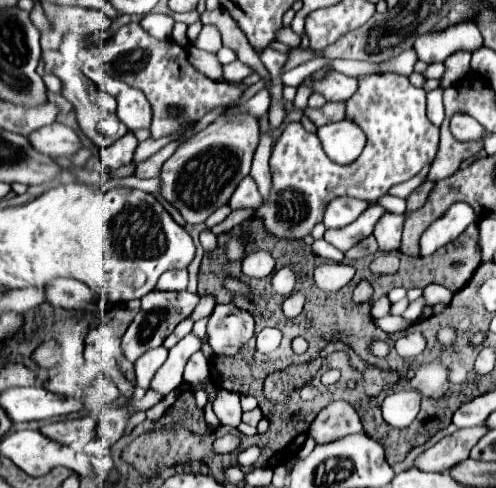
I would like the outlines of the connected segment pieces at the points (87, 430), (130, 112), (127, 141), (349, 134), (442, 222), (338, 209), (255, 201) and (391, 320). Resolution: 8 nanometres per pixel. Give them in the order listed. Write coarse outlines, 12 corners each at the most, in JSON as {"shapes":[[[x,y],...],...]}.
{"shapes":[[[96,416],[50,422],[40,432],[60,444],[96,436]],[[104,70],[82,72],[118,102],[118,118],[148,128],[150,104],[142,90],[110,78]],[[132,132],[100,150],[110,170],[130,164],[138,140]],[[350,120],[320,126],[328,158],[354,162],[366,144]],[[454,204],[420,238],[420,256],[456,240],[476,214]],[[334,198],[324,214],[326,228],[352,224],[370,204]],[[250,176],[238,184],[228,202],[232,210],[262,204],[262,196]],[[400,316],[374,318],[374,326],[392,334],[406,326]]]}

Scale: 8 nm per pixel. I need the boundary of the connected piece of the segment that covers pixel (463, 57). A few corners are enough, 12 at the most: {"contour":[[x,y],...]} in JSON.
{"contour":[[457,52],[445,62],[440,88],[452,86],[470,70],[471,54]]}

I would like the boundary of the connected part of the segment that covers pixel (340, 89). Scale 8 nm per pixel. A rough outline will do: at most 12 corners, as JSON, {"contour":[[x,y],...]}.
{"contour":[[332,70],[324,80],[304,80],[326,96],[328,102],[348,100],[358,78]]}

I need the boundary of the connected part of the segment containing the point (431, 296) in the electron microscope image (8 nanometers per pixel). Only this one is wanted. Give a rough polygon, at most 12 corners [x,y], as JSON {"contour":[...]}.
{"contour":[[430,284],[422,295],[432,304],[450,303],[453,293]]}

